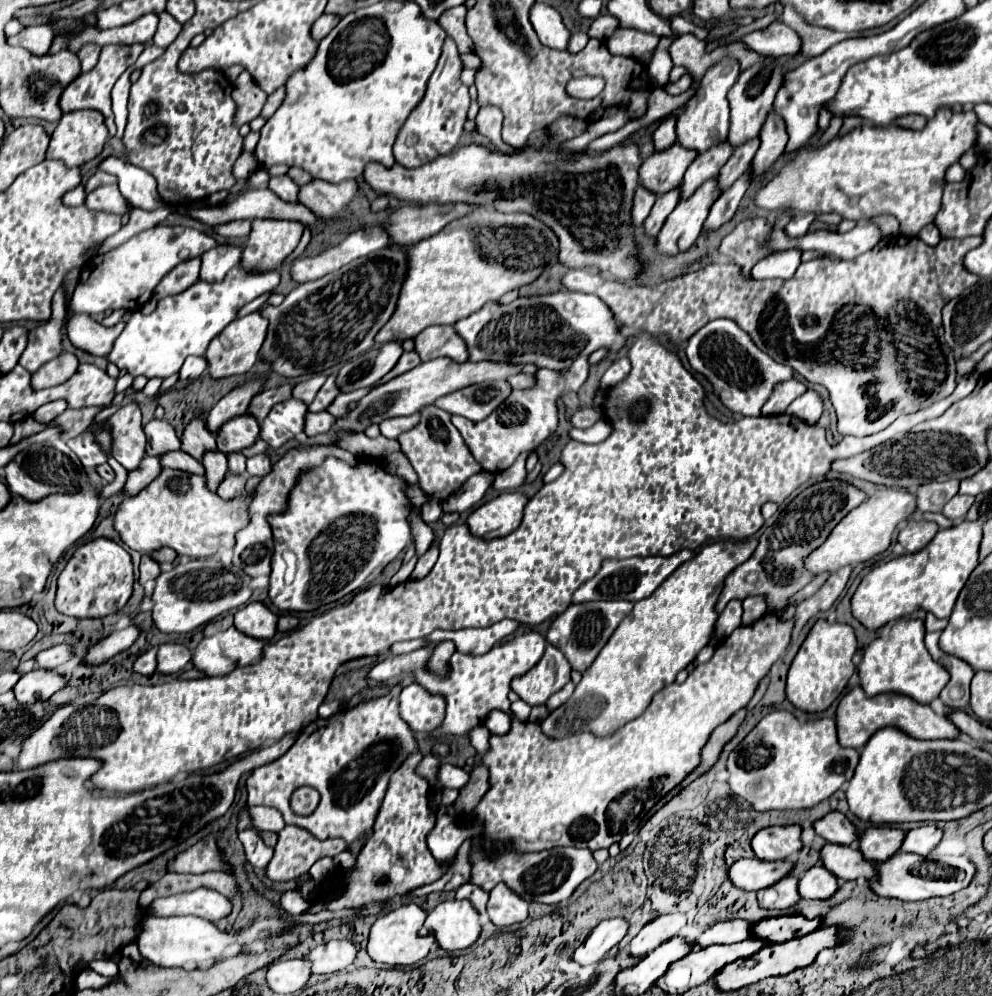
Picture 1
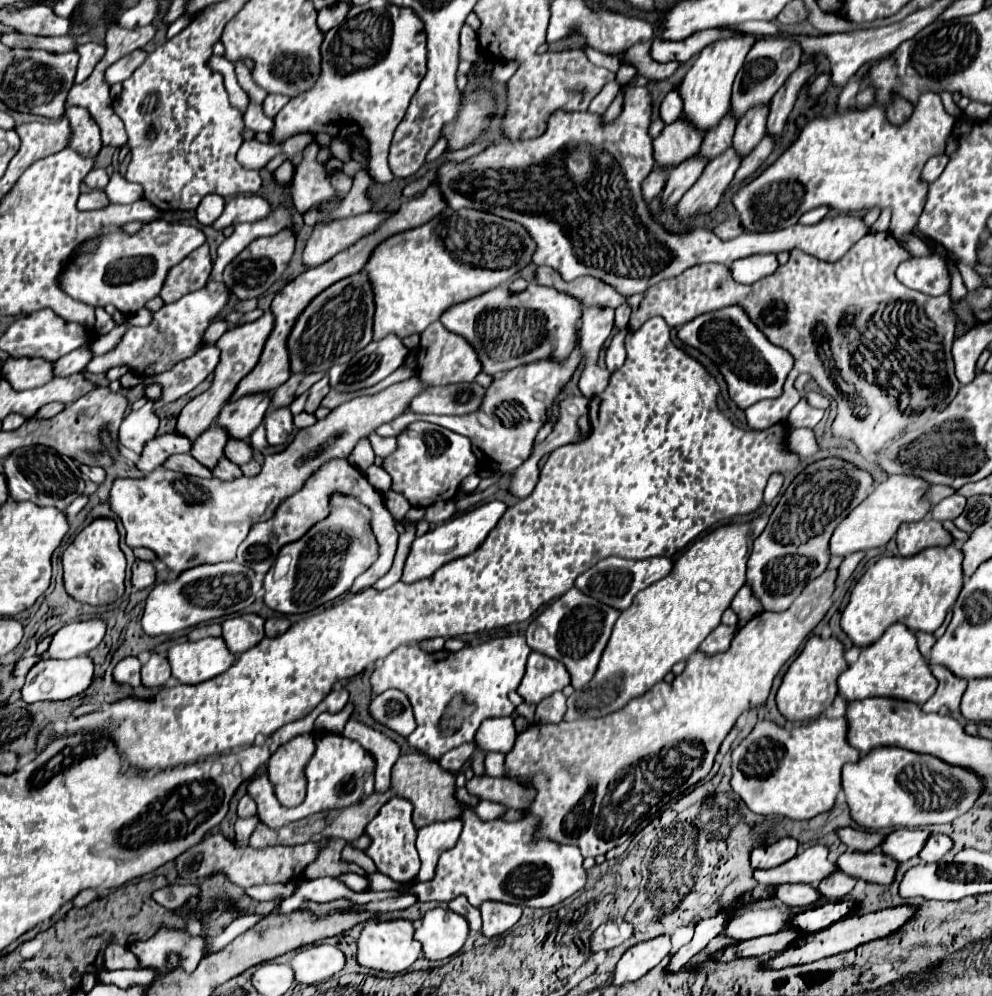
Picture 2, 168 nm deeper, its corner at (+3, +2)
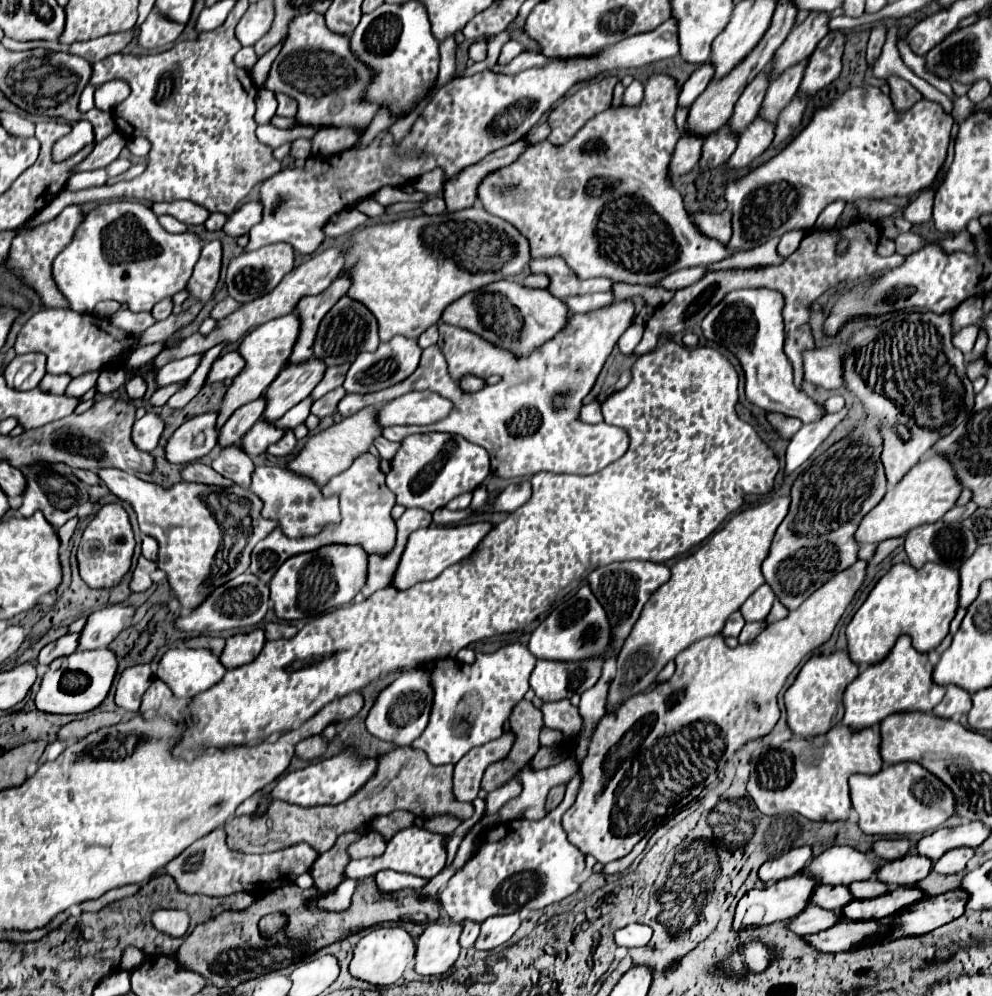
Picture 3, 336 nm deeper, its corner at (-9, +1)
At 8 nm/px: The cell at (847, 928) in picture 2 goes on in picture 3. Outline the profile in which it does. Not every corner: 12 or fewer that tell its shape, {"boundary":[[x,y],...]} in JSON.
{"boundary":[[953,889],[893,917],[887,941],[923,935],[963,915],[969,893]]}

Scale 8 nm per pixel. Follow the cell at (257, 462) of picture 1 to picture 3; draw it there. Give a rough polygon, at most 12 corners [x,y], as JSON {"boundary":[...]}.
{"boundary":[[257,467],[251,491],[285,537],[339,523],[337,495],[287,467]]}

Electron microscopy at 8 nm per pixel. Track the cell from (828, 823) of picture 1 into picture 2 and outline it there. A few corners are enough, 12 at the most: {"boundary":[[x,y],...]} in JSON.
{"boundary":[[837,828],[849,850],[871,852],[883,842],[881,834]]}

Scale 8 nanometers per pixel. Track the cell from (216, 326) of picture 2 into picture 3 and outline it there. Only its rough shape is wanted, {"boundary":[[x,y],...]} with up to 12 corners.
{"boundary":[[201,355],[171,361],[155,373],[155,387],[185,381]]}

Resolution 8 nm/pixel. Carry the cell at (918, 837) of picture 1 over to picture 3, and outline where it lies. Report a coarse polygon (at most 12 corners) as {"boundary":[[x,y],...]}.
{"boundary":[[967,847],[947,851],[933,871],[953,875],[967,867],[975,855]]}

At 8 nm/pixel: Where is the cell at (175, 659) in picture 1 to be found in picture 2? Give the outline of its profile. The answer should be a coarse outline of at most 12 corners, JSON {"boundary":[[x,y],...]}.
{"boundary":[[151,654],[141,668],[147,688],[161,688],[171,670],[165,654]]}

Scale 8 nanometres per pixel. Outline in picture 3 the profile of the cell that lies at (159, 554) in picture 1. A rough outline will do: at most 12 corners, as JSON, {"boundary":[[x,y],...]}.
{"boundary":[[149,535],[143,537],[143,557],[157,559],[157,541]]}

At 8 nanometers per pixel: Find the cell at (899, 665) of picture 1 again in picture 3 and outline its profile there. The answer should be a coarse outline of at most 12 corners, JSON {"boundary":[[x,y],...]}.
{"boundary":[[901,635],[845,689],[843,725],[931,711],[945,689]]}

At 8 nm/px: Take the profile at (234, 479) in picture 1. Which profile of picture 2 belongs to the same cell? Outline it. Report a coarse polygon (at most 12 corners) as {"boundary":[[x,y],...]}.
{"boundary":[[221,458],[211,472],[219,480],[233,480],[241,474],[237,464]]}

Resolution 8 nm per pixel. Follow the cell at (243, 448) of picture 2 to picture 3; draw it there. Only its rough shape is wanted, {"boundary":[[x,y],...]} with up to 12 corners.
{"boundary":[[267,419],[251,427],[243,437],[243,449],[251,457],[265,453],[285,429]]}

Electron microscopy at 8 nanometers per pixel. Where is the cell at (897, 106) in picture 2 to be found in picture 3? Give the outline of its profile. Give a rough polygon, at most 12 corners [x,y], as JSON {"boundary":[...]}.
{"boundary":[[897,75],[887,77],[897,111],[911,109],[923,95]]}

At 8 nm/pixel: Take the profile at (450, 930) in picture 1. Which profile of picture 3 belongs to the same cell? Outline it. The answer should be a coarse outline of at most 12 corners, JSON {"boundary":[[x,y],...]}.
{"boundary":[[429,923],[415,973],[439,977],[459,957],[461,925]]}

